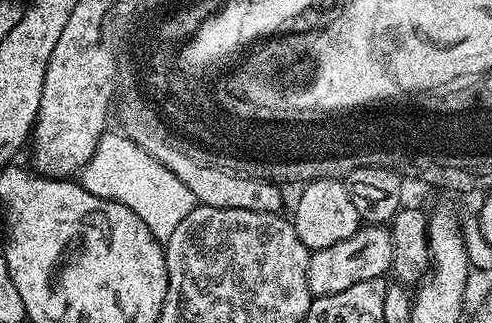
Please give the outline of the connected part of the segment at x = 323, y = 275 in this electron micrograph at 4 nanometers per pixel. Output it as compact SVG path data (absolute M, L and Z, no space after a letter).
M363 225L357 233L353 233L353 237L345 237L345 241L329 245L329 249L311 252L307 266L308 287L315 297L342 293L344 289L358 285L361 281L384 278L392 270L394 261L390 230L383 225Z

